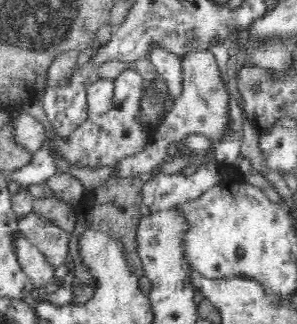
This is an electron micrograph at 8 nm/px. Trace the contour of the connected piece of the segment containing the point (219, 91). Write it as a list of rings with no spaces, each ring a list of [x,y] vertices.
[[[202,48],[202,50],[186,50],[186,54],[182,56],[182,93],[179,98],[173,99],[173,108],[164,117],[162,124],[159,125],[153,134],[152,142],[147,145],[143,152],[139,154],[125,157],[114,166],[114,173],[110,178],[117,179],[135,177],[142,172],[150,173],[158,166],[170,159],[174,153],[173,143],[177,147],[182,141],[192,134],[202,134],[212,141],[219,142],[225,134],[227,120],[227,107],[229,97],[227,96],[226,84],[224,84],[221,72],[216,63],[216,58],[210,49]]]

